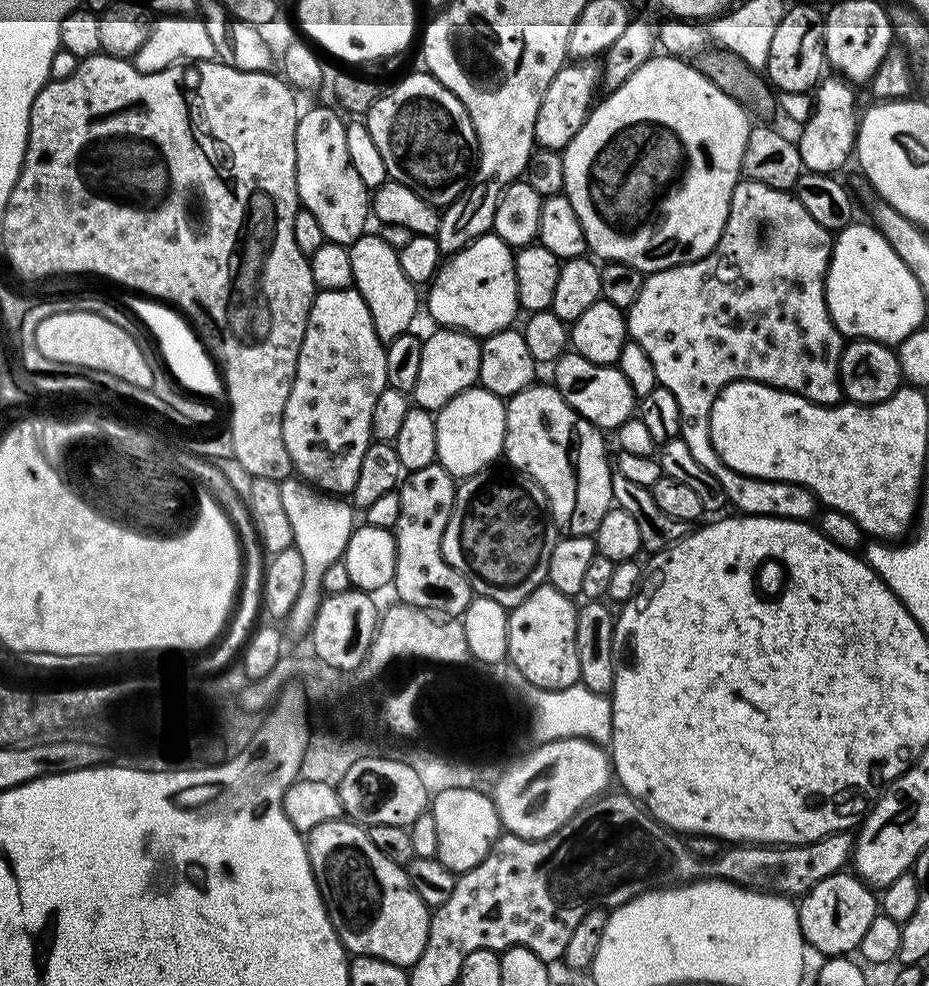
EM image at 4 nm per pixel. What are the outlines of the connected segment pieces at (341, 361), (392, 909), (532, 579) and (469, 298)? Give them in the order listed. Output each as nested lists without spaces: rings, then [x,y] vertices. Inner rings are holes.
[[[355,287],[317,291],[308,315],[306,334],[302,338],[290,398],[286,398],[286,410],[282,414],[282,438],[292,459],[295,475],[322,492],[350,494],[354,490],[354,482],[358,482],[362,457],[374,440],[374,402],[378,402],[378,394],[388,387],[384,349],[385,345],[381,344],[374,330],[370,310],[366,310],[366,302]]]
[[[347,818],[322,822],[314,830],[306,833],[308,861],[316,879],[322,902],[328,911],[330,922],[338,934],[345,953],[352,956],[373,956],[396,964],[405,970],[422,958],[426,950],[430,908],[412,888],[409,873],[401,865],[390,862],[386,854],[378,851],[378,846],[370,842],[368,828]]]
[[[500,472],[497,476],[469,476],[457,487],[452,517],[448,520],[446,534],[442,534],[442,554],[446,562],[470,582],[476,596],[494,598],[494,602],[511,610],[530,598],[534,590],[545,587],[554,540],[548,537],[549,525],[536,517],[546,512],[548,499],[544,491],[529,476],[508,472]]]
[[[495,234],[479,236],[458,253],[453,253],[441,267],[436,278],[429,285],[428,310],[439,327],[453,328],[456,331],[468,332],[477,338],[492,336],[505,328],[513,327],[516,312],[518,313],[518,290],[514,266],[516,258],[513,249]]]

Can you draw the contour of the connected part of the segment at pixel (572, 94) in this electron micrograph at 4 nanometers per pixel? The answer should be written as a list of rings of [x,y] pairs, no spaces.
[[[565,63],[564,67],[558,70],[558,74],[554,74],[550,86],[546,86],[542,106],[538,106],[538,118],[534,122],[535,147],[545,152],[563,153],[574,134],[578,134],[578,130],[582,130],[582,126],[587,122],[588,114],[597,99],[596,88],[598,92],[601,84],[602,68],[599,63]]]

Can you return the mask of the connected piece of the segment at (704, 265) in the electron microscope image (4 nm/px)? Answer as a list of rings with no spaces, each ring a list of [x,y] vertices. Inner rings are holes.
[[[741,179],[732,192],[728,221],[714,250],[698,262],[647,273],[641,279],[638,298],[634,298],[626,310],[631,343],[646,350],[650,362],[654,362],[657,385],[670,390],[678,402],[682,414],[680,434],[686,446],[690,446],[690,454],[722,482],[729,505],[749,516],[777,516],[783,520],[808,522],[813,519],[812,515],[817,515],[818,501],[808,488],[747,476],[726,466],[710,438],[710,410],[714,410],[720,391],[739,380],[768,384],[816,404],[835,406],[841,403],[840,355],[846,340],[830,318],[824,289],[832,261],[833,239],[833,233],[814,222],[810,210],[806,210],[792,192]]]

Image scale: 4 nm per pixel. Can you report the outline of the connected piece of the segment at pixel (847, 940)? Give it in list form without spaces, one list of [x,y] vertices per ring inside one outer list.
[[[848,870],[835,872],[830,878],[818,882],[810,891],[805,892],[798,904],[800,910],[800,929],[804,935],[805,945],[816,952],[821,952],[821,957],[847,957],[859,949],[862,938],[870,922],[878,915],[878,896],[869,888],[859,876]]]

